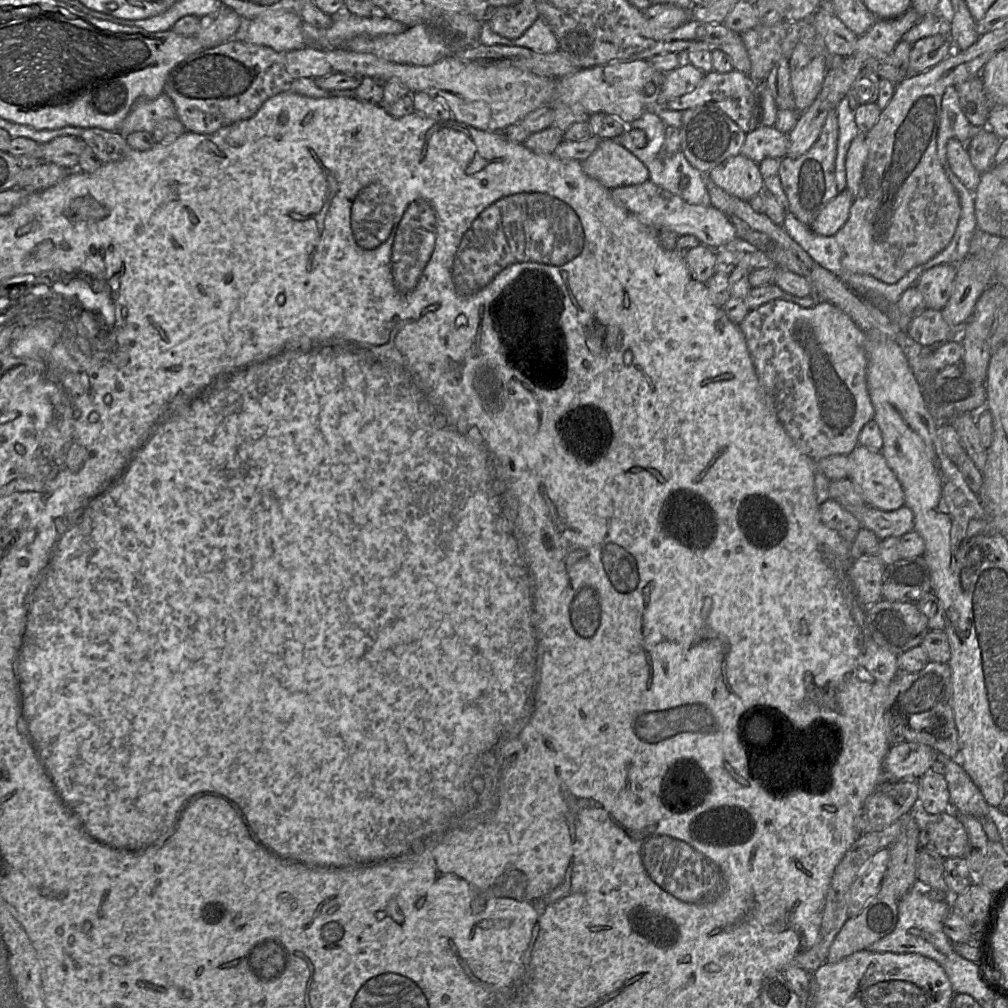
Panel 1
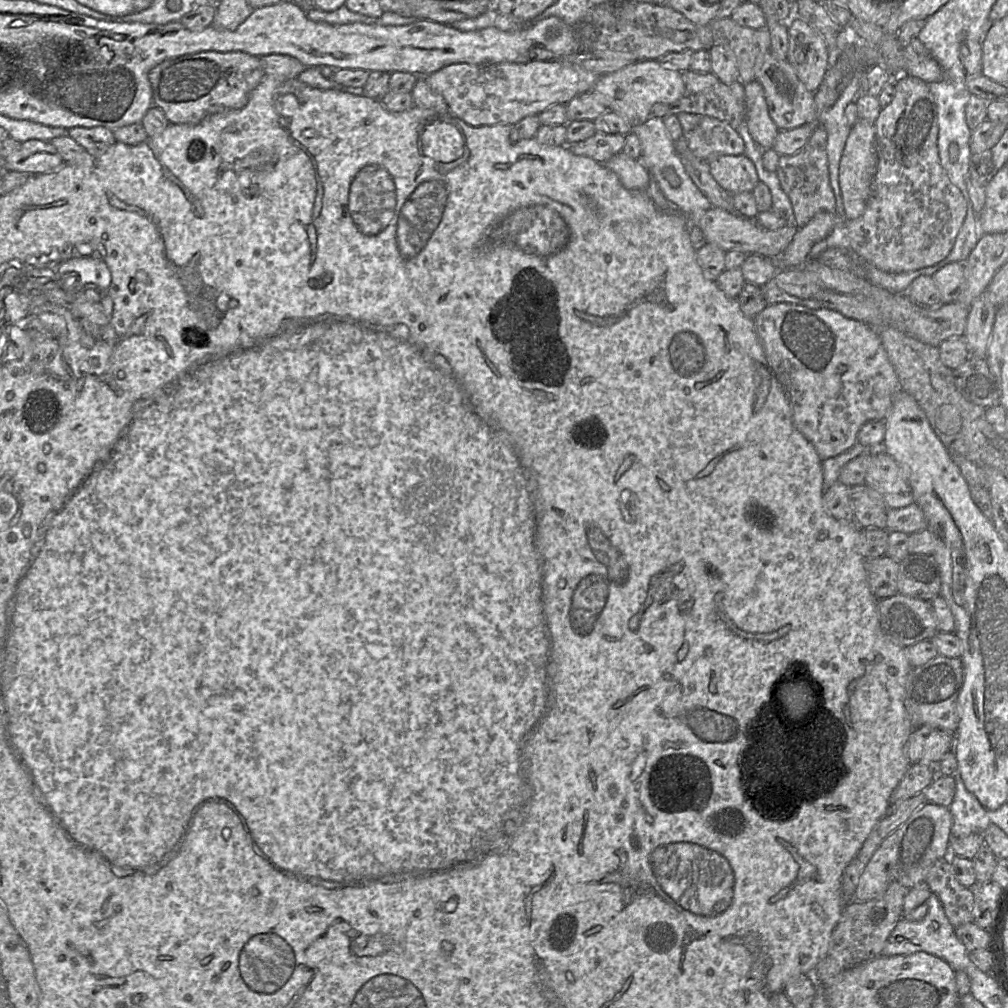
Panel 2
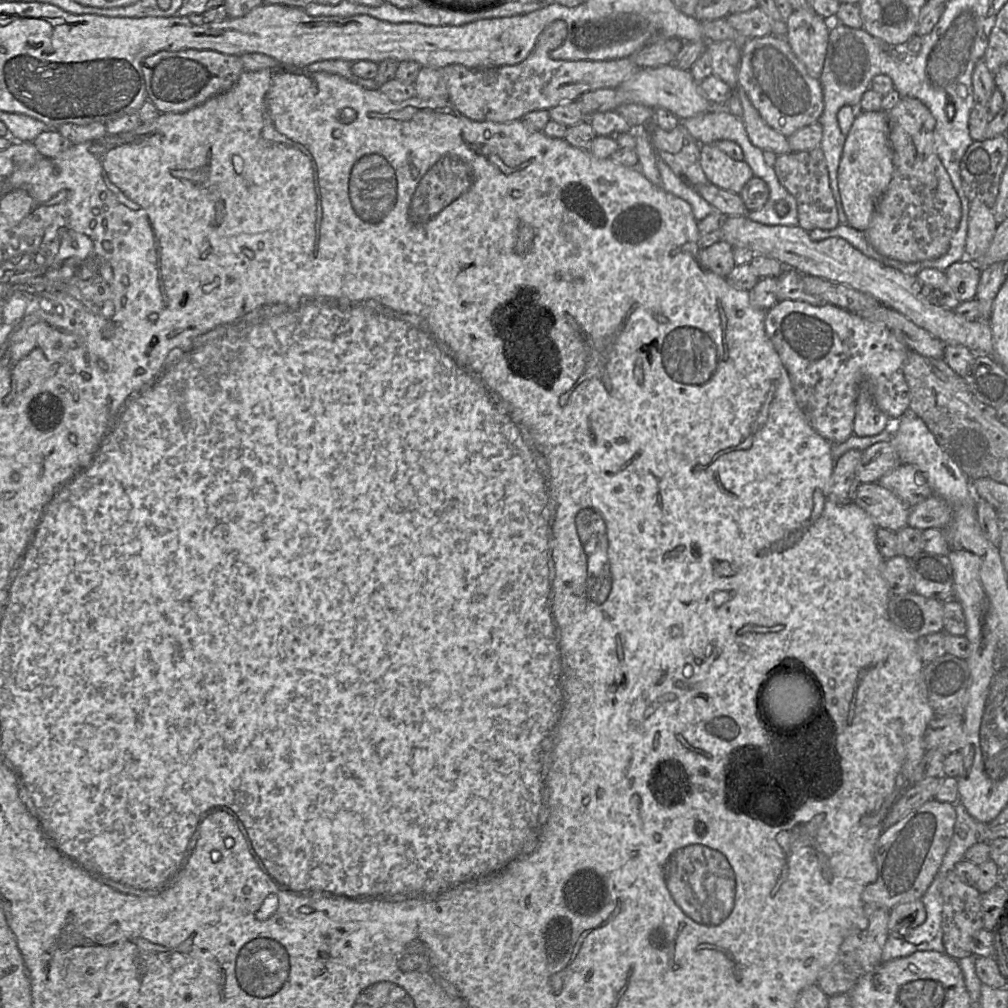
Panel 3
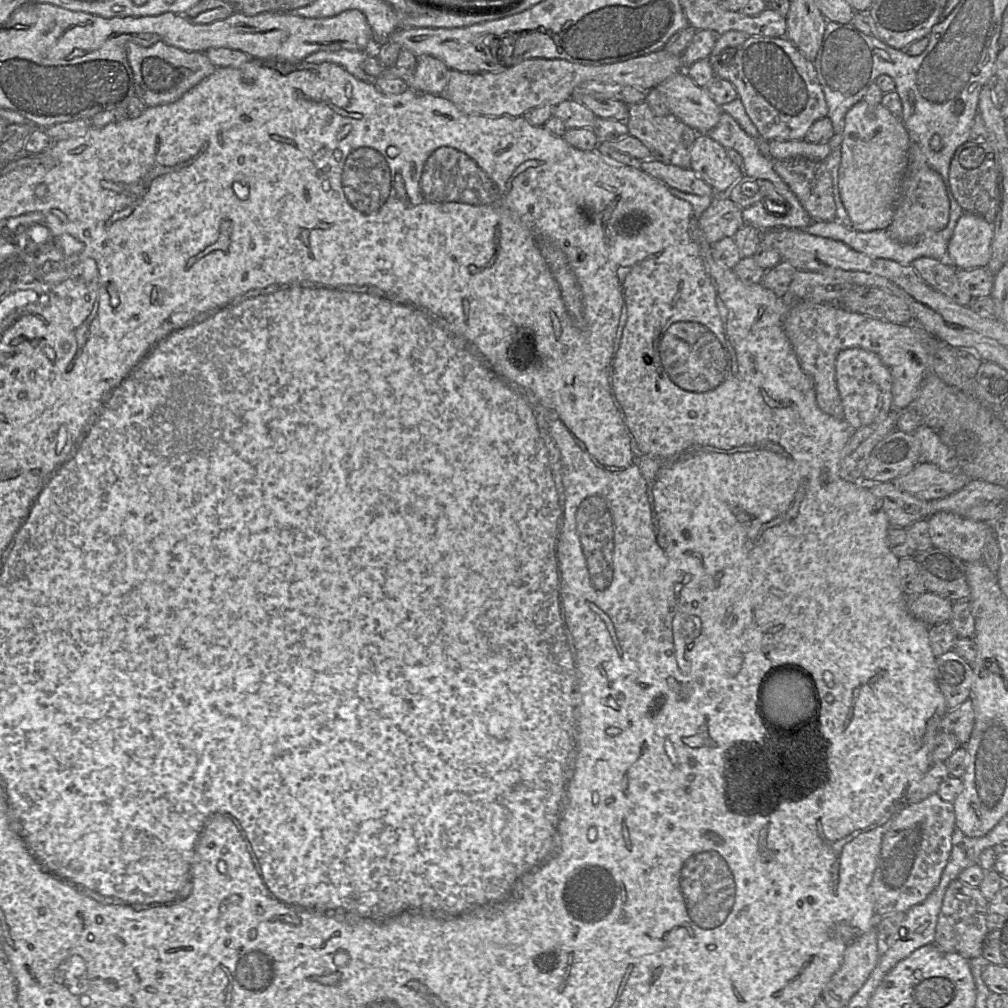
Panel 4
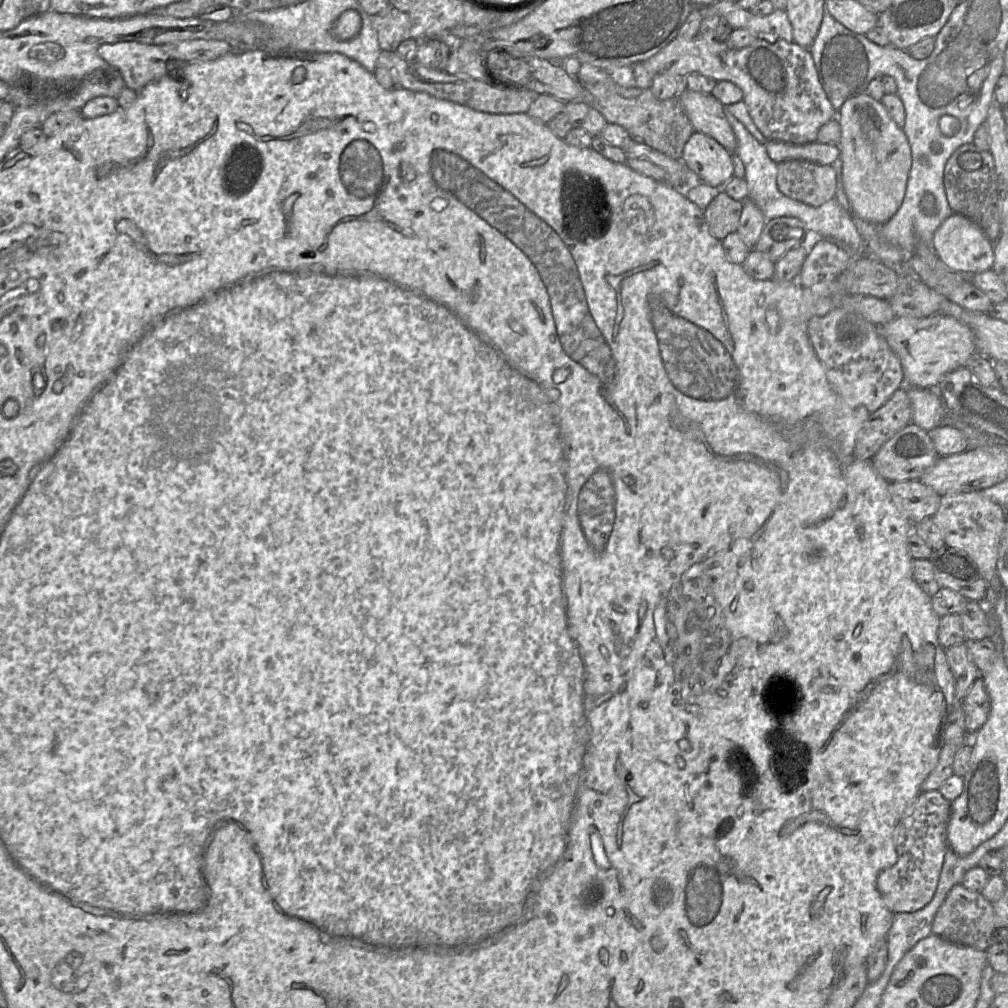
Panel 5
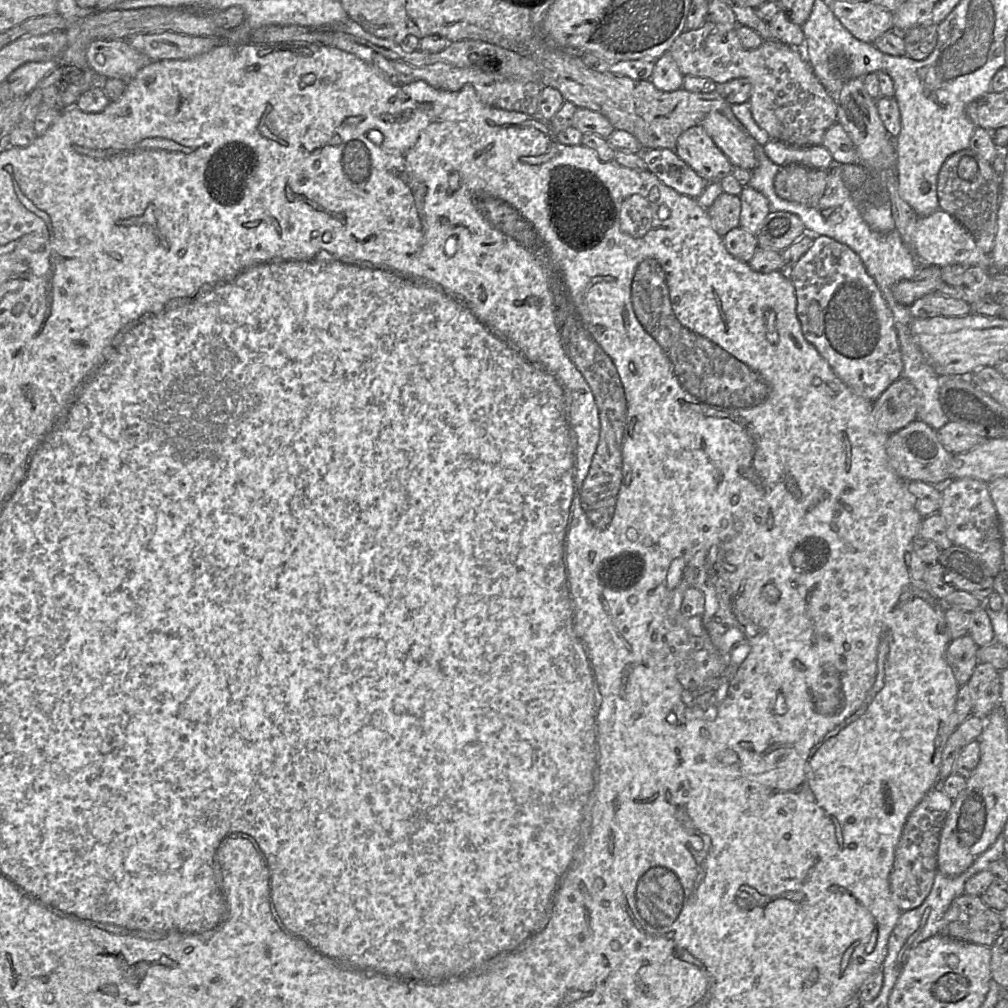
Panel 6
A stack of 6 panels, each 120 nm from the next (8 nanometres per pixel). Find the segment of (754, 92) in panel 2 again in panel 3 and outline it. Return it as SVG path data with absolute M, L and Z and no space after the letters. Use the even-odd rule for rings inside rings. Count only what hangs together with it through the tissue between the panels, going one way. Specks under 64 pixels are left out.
M735 90L743 109L742 120L751 143L761 150L773 151L776 155L789 153L790 146L786 136L771 128L752 105L745 91Z

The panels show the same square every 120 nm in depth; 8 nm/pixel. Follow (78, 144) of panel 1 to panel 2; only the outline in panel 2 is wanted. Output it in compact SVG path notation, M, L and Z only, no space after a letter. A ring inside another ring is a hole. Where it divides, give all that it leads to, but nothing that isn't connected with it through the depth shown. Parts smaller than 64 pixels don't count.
M37 139L21 143L21 147L4 160L9 172L29 175L52 172L64 164L57 149L49 141Z

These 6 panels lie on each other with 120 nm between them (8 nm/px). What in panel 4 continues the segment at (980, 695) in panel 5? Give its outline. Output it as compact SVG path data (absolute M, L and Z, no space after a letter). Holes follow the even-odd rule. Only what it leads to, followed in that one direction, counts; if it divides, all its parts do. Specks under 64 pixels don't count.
M970 697L953 710L948 710L941 721L941 731L953 734L960 746L970 739L975 721L975 713Z

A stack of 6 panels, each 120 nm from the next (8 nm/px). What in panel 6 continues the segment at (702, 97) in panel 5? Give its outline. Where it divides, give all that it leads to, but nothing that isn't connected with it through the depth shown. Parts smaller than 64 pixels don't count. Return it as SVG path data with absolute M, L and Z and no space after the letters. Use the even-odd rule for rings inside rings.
M718 111L708 113L701 125L733 167L752 171L757 166L754 146L758 142L744 127L735 126Z

